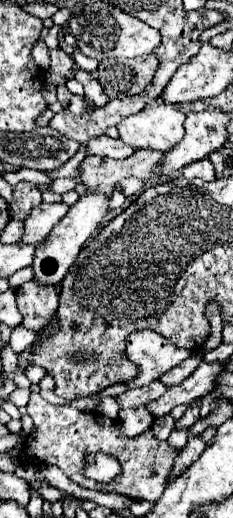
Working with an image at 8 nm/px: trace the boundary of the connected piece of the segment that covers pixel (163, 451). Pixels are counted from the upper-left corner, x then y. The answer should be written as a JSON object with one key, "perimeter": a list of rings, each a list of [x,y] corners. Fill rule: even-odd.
{"perimeter":[[[38,394],[30,396],[26,410],[28,410],[30,418],[34,420],[34,432],[26,438],[26,446],[24,446],[26,458],[58,466],[72,482],[76,482],[84,488],[90,488],[90,490],[118,492],[132,500],[156,502],[166,484],[166,478],[170,476],[170,472],[174,468],[174,460],[180,456],[180,450],[172,448],[164,440],[158,440],[154,436],[152,428],[148,428],[146,432],[142,432],[134,438],[126,438],[122,434],[122,426],[118,420],[112,420],[98,412],[72,410],[68,404],[50,404]],[[94,452],[110,454],[120,462],[122,472],[110,484],[100,484],[100,482],[88,480],[84,476],[86,456],[94,454]]]}

